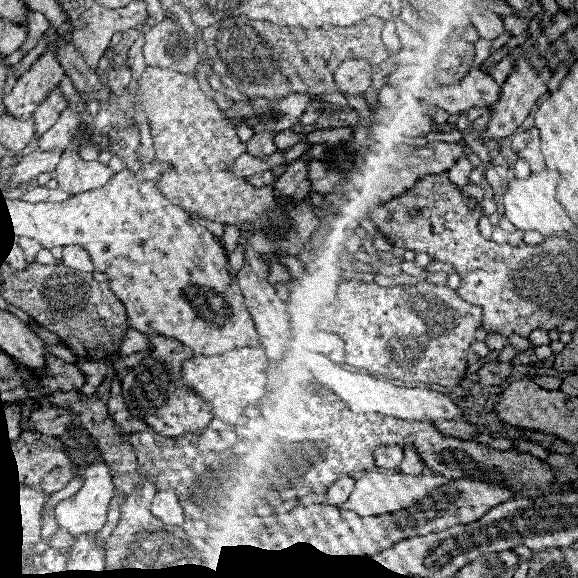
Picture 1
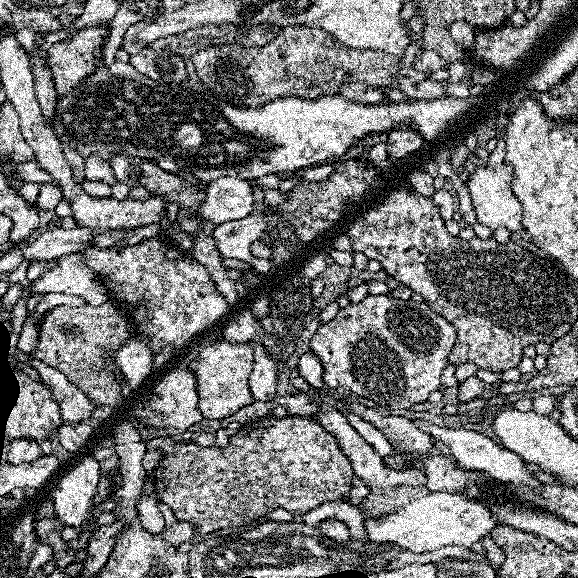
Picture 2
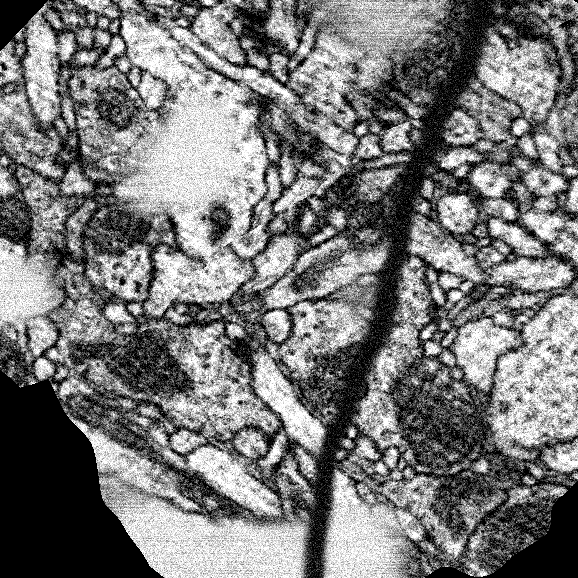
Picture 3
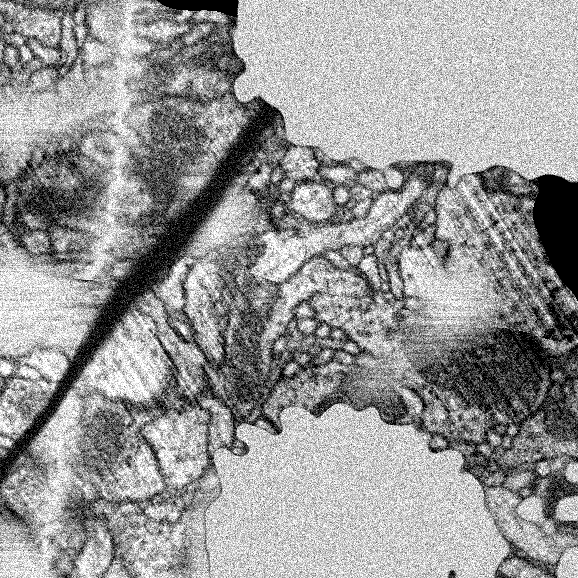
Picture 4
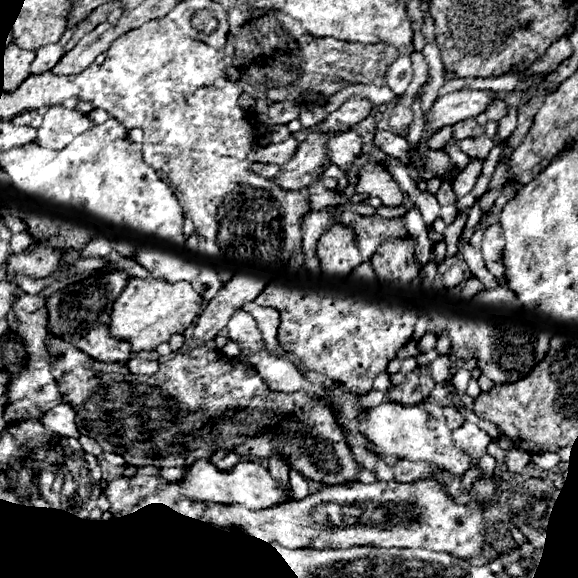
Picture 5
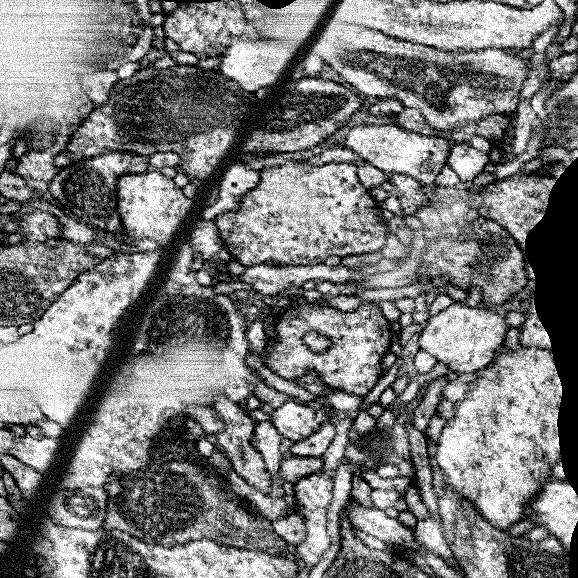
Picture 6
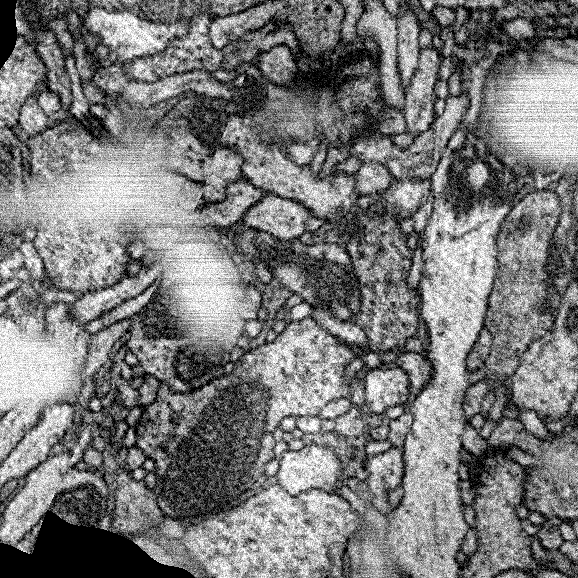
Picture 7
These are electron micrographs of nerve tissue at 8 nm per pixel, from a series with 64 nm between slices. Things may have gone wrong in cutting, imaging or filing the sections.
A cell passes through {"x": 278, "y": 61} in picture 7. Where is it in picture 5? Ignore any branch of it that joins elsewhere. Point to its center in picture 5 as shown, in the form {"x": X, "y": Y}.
{"x": 100, "y": 248}

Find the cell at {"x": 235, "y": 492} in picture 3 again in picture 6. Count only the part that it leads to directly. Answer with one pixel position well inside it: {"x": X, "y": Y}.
{"x": 254, "y": 64}

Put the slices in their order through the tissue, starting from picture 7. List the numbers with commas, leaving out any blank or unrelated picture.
7, 2, 4, 3, 1, 5, 6

